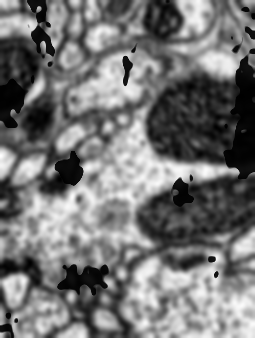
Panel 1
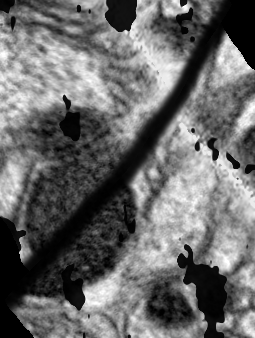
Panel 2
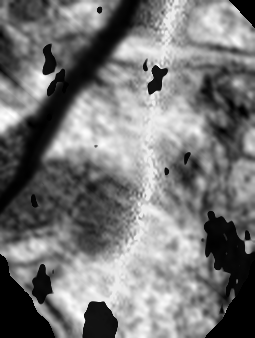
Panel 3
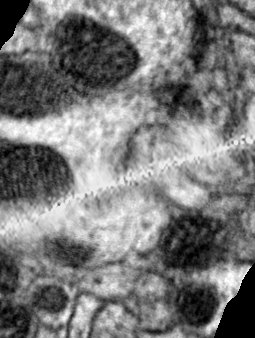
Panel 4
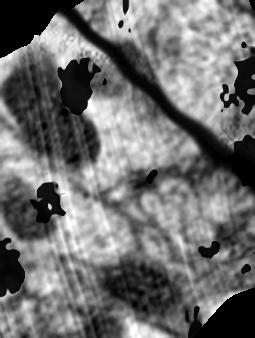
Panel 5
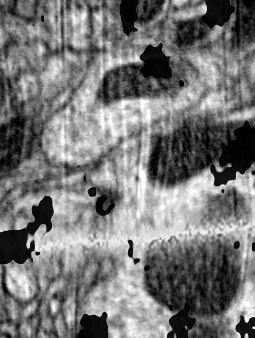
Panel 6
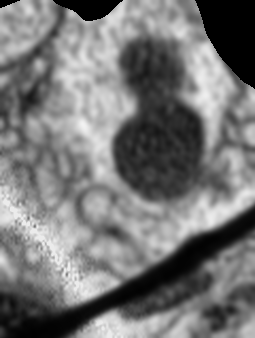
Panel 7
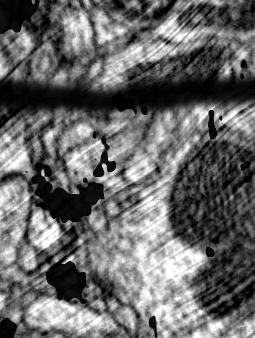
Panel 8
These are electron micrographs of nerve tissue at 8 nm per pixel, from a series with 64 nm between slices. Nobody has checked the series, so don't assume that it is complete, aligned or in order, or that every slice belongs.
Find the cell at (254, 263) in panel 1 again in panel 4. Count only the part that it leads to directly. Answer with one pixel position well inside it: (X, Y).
(30, 18)

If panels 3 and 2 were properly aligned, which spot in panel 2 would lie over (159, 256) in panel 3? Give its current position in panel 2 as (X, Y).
(50, 79)

